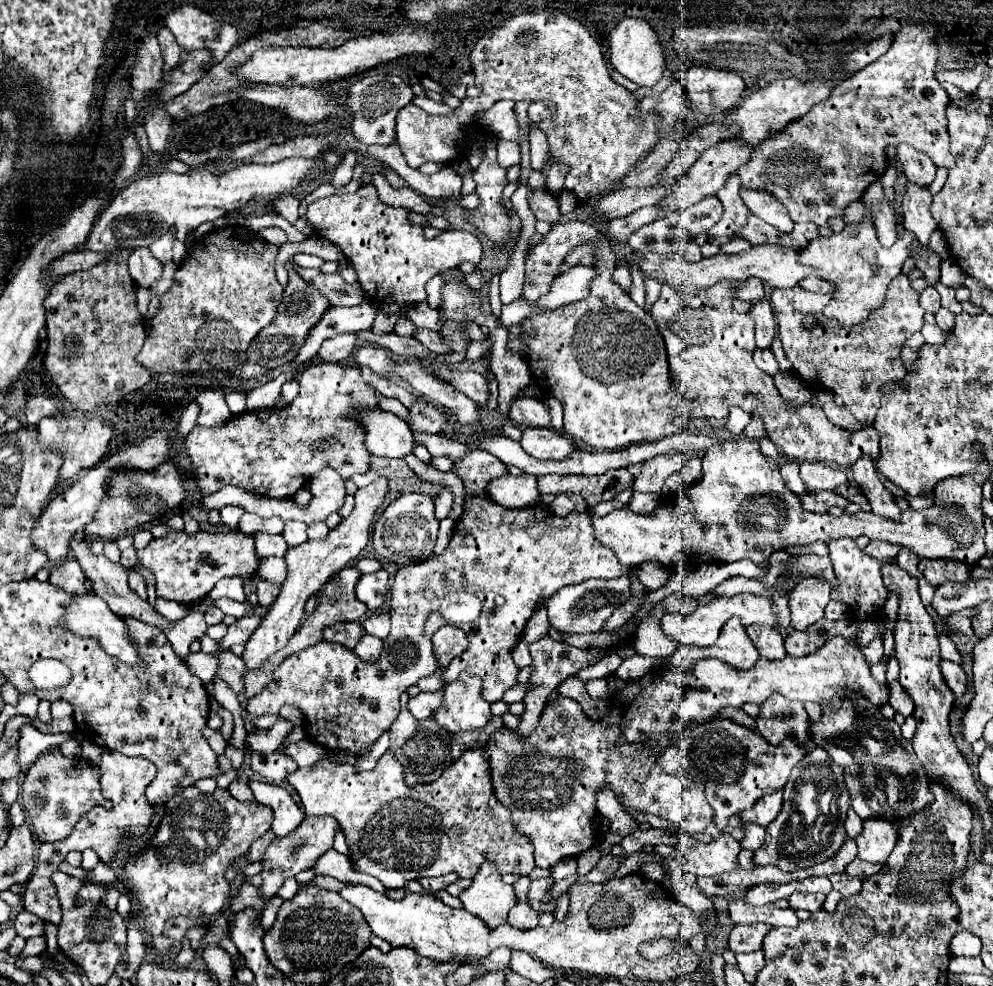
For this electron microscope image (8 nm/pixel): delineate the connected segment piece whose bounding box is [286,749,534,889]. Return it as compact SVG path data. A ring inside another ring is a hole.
M484 749L466 751L458 761L446 767L438 781L428 785L406 785L400 763L396 763L396 758L388 751L372 771L356 773L352 765L340 765L322 757L314 765L290 773L286 781L298 791L306 816L332 815L340 823L346 839L350 839L352 865L360 873L374 875L388 889L400 889L406 881L438 877L450 871L464 879L472 879L484 861L496 863L496 869L502 875L528 875L534 869L532 845L516 831L506 807L492 795L490 771L482 753Z

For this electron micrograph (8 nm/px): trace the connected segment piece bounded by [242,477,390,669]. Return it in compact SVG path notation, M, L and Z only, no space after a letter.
M378 477L368 487L358 489L354 493L354 499L356 499L354 511L346 519L342 519L338 523L338 527L332 529L324 541L306 541L300 547L290 547L286 551L284 559L286 559L286 565L288 565L288 577L286 577L286 581L280 589L278 599L268 609L268 615L262 619L262 623L258 625L258 629L252 633L252 637L246 643L246 649L242 653L242 657L246 661L246 667L250 667L250 669L260 667L268 659L268 655L282 649L288 643L288 639L292 637L292 633L302 623L306 599L312 593L320 591L324 587L324 583L328 583L328 579L332 575L336 575L336 571L344 569L346 565L352 565L354 559L364 551L364 547L370 541L370 531L372 531L372 525L374 525L374 517L376 517L378 509L382 507L382 503L388 495L388 489L390 489L390 479L388 477Z

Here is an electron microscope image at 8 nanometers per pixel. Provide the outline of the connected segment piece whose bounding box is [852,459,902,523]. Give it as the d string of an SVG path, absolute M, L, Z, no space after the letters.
M860 459L860 463L852 467L852 473L854 473L854 481L858 483L860 491L866 495L870 503L870 511L888 521L900 523L902 511L894 503L894 495L884 487L884 481L878 475L872 459Z

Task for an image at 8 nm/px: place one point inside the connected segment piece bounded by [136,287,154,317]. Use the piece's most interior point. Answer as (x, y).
(144, 295)

